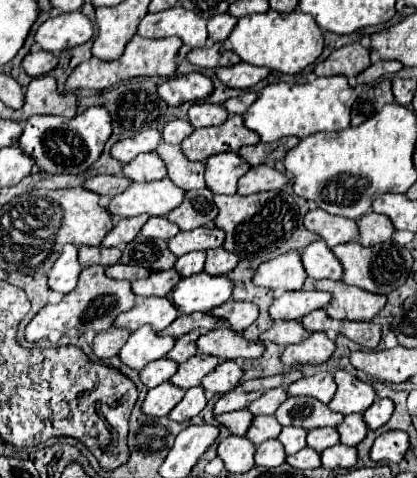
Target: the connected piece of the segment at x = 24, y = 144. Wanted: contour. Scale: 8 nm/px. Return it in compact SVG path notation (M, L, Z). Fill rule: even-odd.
M89 107L73 119L55 117L55 115L37 115L25 121L23 133L17 141L17 147L27 153L43 173L85 173L101 155L107 139L111 135L109 113L101 107Z

